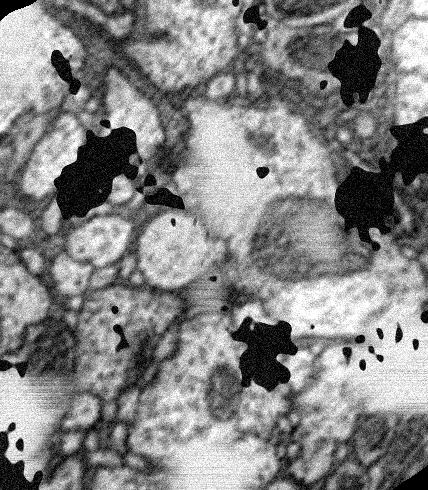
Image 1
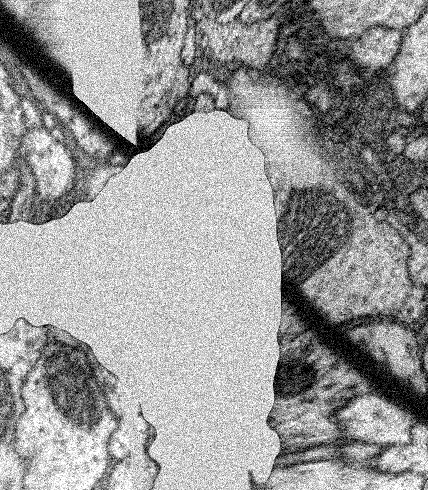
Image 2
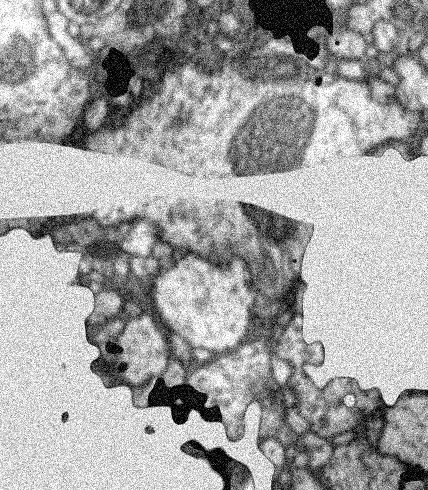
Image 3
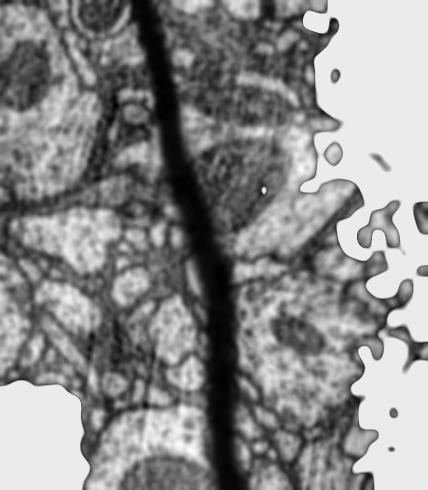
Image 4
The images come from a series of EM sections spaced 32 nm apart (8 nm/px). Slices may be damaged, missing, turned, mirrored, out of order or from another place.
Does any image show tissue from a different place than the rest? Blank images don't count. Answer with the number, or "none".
none

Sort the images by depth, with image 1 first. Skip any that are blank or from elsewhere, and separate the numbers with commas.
1, 3, 4, 2

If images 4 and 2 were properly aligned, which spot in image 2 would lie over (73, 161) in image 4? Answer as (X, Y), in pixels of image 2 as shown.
(146, 119)

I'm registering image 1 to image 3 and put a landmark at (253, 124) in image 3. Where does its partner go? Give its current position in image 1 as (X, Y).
(306, 207)

